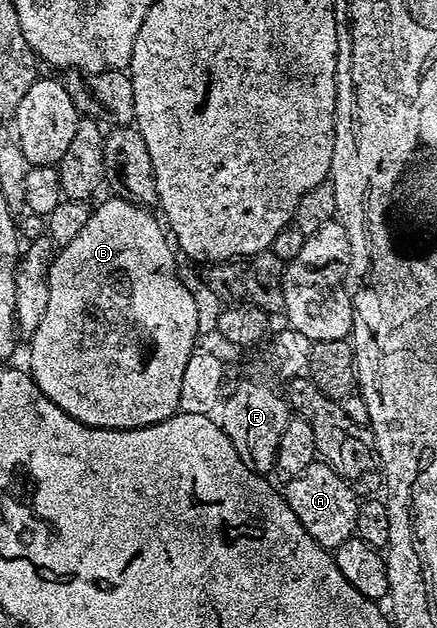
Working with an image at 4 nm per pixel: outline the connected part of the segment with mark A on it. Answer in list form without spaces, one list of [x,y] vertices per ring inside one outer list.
[[[315,461],[304,469],[304,473],[293,476],[287,483],[290,484],[284,487],[284,494],[290,508],[317,543],[333,549],[355,538],[360,495],[343,475],[336,473],[325,461]]]

